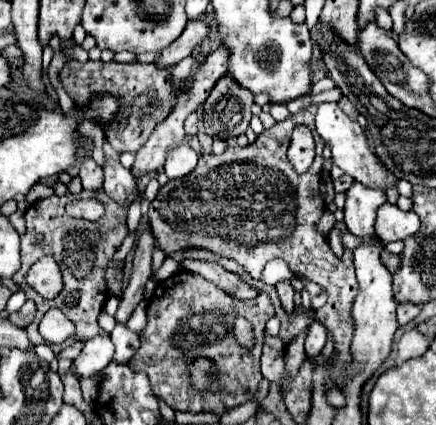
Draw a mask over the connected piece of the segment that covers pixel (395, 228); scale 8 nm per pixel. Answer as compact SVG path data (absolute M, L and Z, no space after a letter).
M382 204L378 208L376 218L376 232L384 244L404 240L418 232L420 220L414 212L404 212L396 204Z

